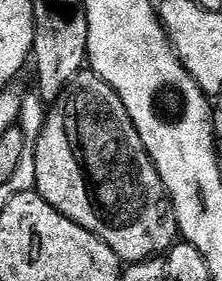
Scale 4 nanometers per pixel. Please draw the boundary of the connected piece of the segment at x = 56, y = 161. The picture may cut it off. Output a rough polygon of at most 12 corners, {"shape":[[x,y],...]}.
{"shape":[[81,71],[36,141],[35,192],[121,262],[178,241],[122,103]]}

